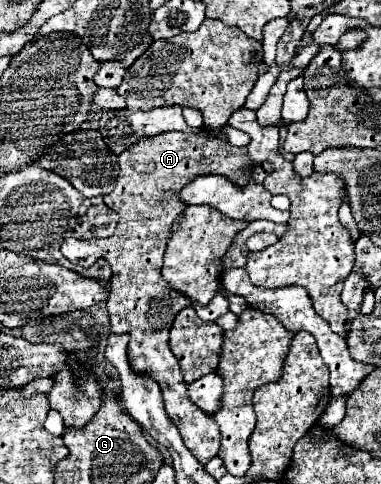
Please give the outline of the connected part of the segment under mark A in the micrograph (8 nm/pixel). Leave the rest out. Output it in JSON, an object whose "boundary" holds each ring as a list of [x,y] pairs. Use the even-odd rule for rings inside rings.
{"boundary":[[[199,128],[195,134],[163,132],[161,136],[139,140],[119,154],[121,172],[115,190],[109,196],[103,196],[105,204],[119,212],[113,236],[103,240],[67,238],[61,244],[63,256],[73,264],[89,268],[100,258],[111,264],[113,278],[107,298],[111,332],[127,332],[131,336],[129,362],[133,364],[133,370],[153,376],[153,380],[161,386],[169,418],[179,428],[185,446],[201,464],[207,464],[219,452],[221,434],[217,422],[189,400],[183,372],[177,358],[169,350],[171,324],[179,310],[189,306],[191,300],[175,288],[169,288],[163,280],[163,252],[169,232],[173,232],[173,222],[179,220],[181,212],[187,208],[187,204],[181,204],[179,198],[181,188],[203,174],[221,174],[243,186],[247,184],[247,178],[241,170],[249,164],[253,164],[253,160],[249,158],[247,148],[237,148],[219,136],[211,136],[209,128]]]}

